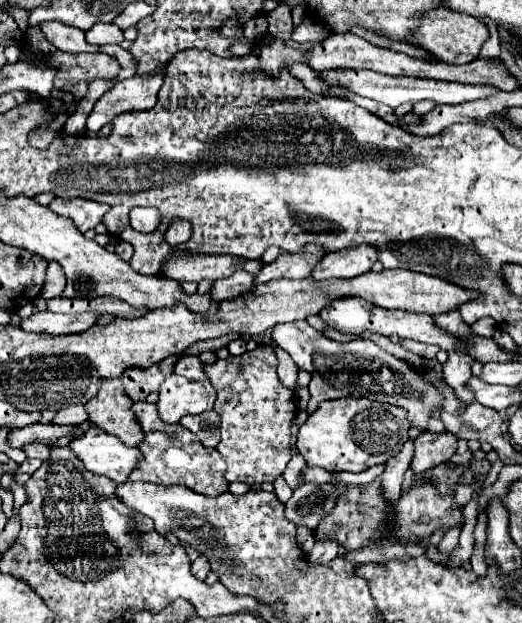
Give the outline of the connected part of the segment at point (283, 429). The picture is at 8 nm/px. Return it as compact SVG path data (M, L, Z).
M261 344L241 358L231 358L231 368L229 360L217 360L203 364L203 370L213 388L217 388L213 406L221 418L221 442L217 450L227 464L227 482L245 482L251 486L273 482L291 460L291 422L297 412L295 392L281 384L277 376L273 348Z

